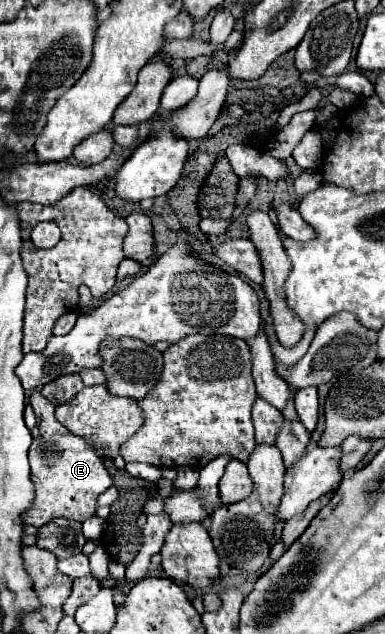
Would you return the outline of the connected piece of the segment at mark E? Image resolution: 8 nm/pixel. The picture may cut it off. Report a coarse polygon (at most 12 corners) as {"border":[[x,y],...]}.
{"border":[[39,390],[29,448],[37,528],[83,522],[113,480]]}

